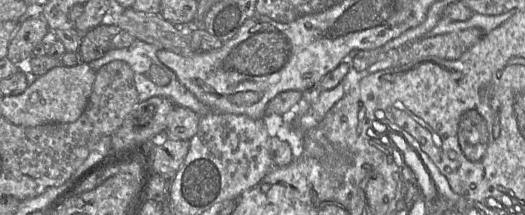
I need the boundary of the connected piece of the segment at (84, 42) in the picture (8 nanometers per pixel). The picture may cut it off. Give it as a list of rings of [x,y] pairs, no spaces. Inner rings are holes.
[[[101,24],[81,35],[79,56],[81,62],[89,64],[103,57],[110,49],[121,29],[112,24]]]

